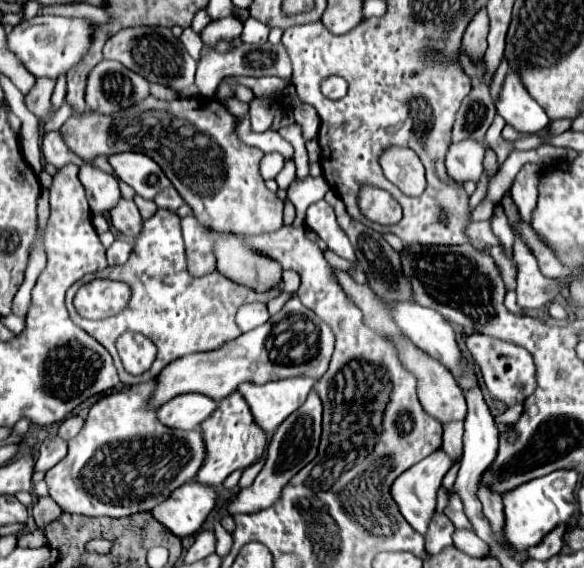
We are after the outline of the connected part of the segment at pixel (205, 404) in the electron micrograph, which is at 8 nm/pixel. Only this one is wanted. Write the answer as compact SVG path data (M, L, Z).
M187 393L187 395L177 395L165 405L161 405L157 409L157 417L167 427L189 431L189 429L197 429L201 421L207 419L215 409L217 409L217 401L199 393Z

